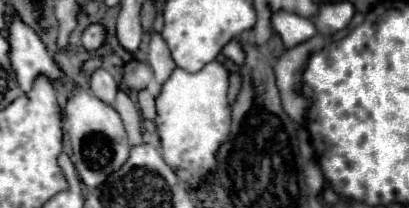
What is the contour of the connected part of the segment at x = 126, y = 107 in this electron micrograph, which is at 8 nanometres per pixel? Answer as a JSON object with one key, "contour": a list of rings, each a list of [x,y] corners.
{"contour":[[[124,90],[118,92],[116,102],[114,102],[114,108],[118,110],[118,114],[124,120],[128,142],[132,146],[142,144],[142,118],[140,118],[140,108],[136,108],[136,104],[128,98],[128,94]]]}

